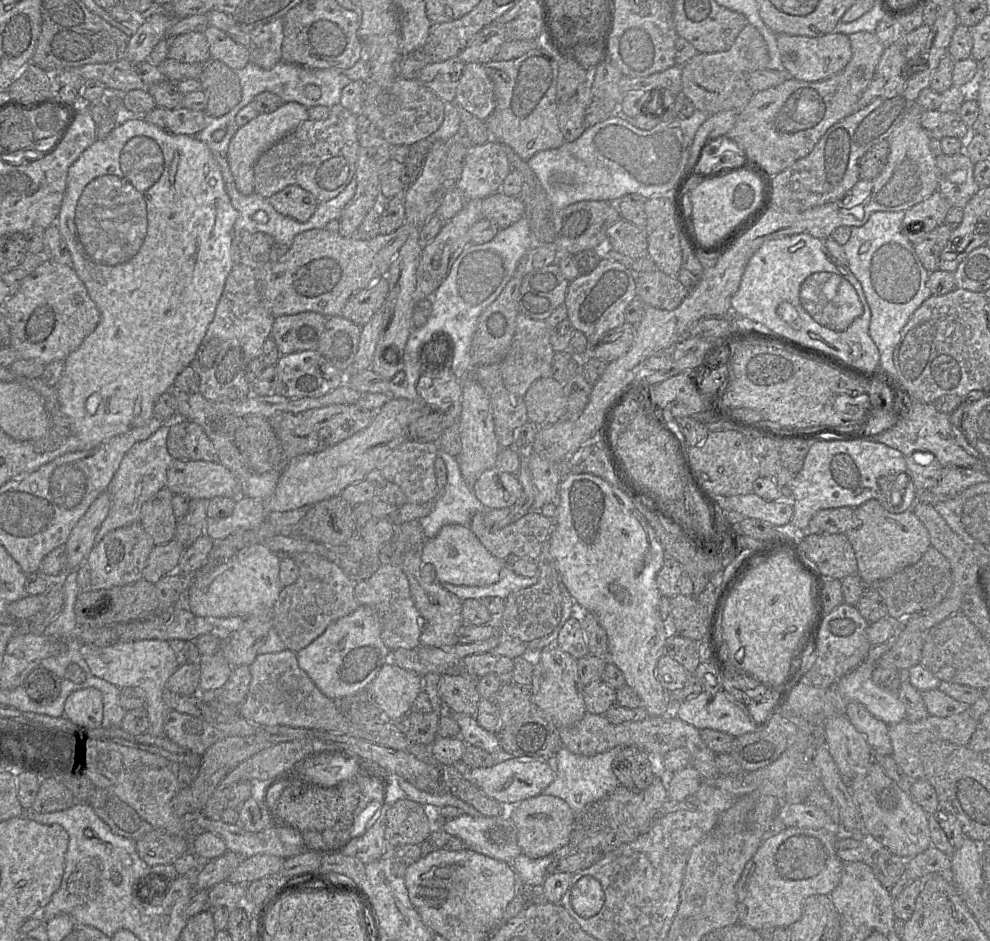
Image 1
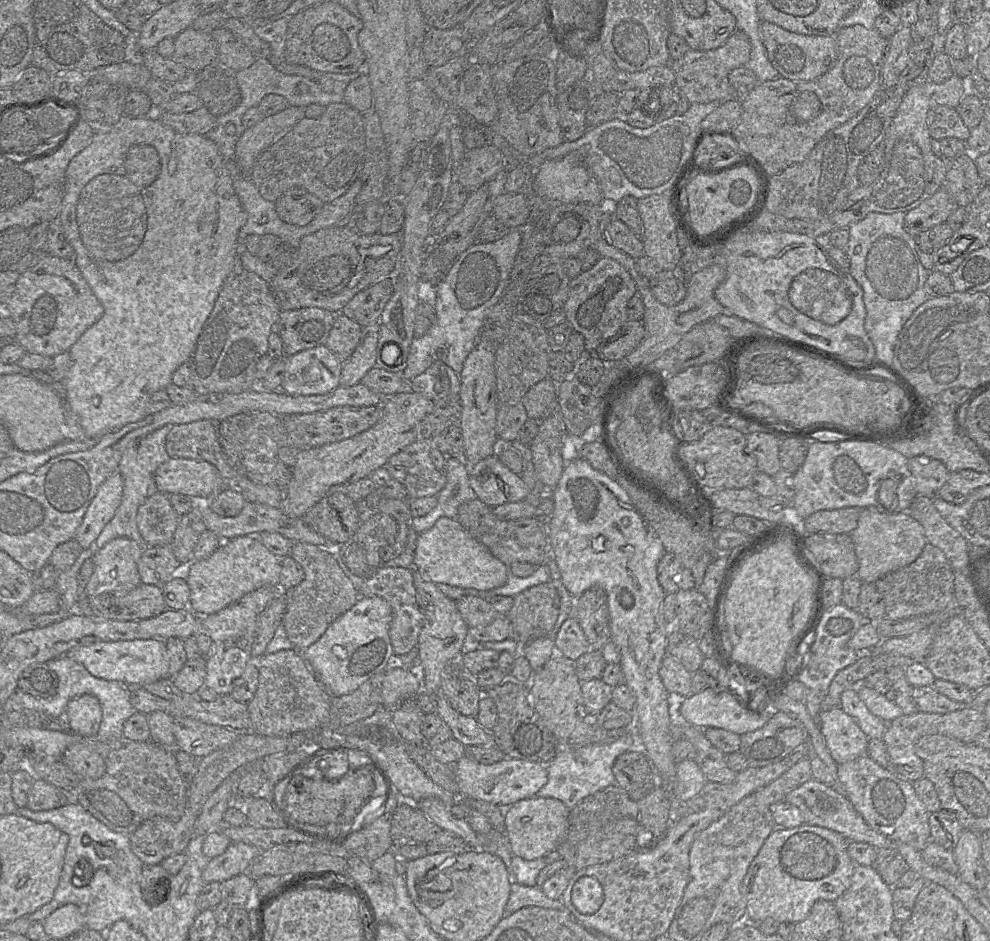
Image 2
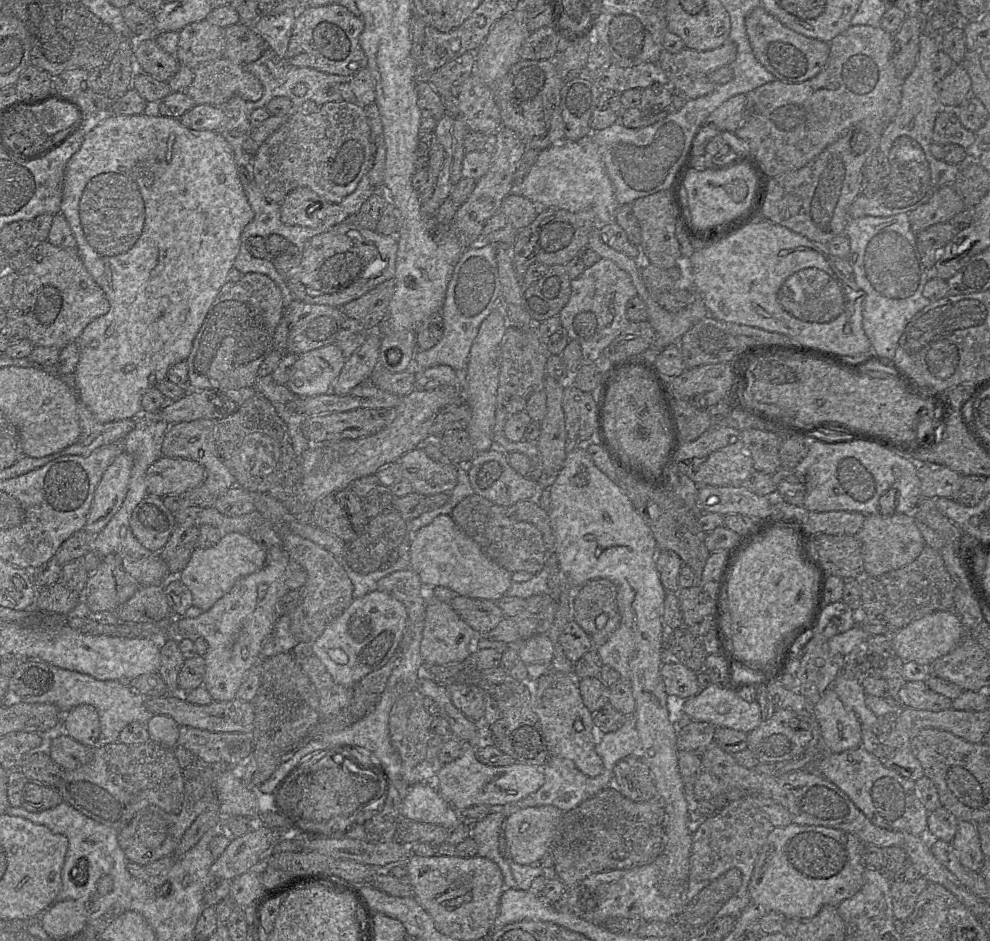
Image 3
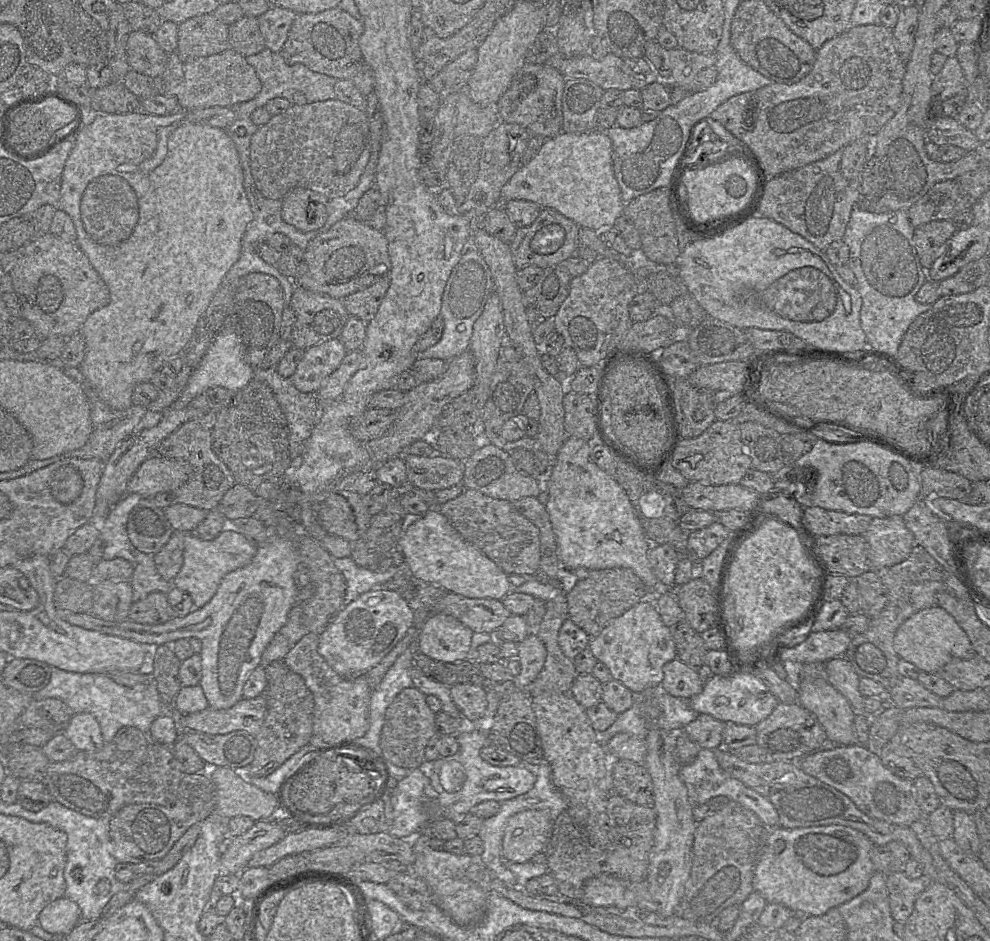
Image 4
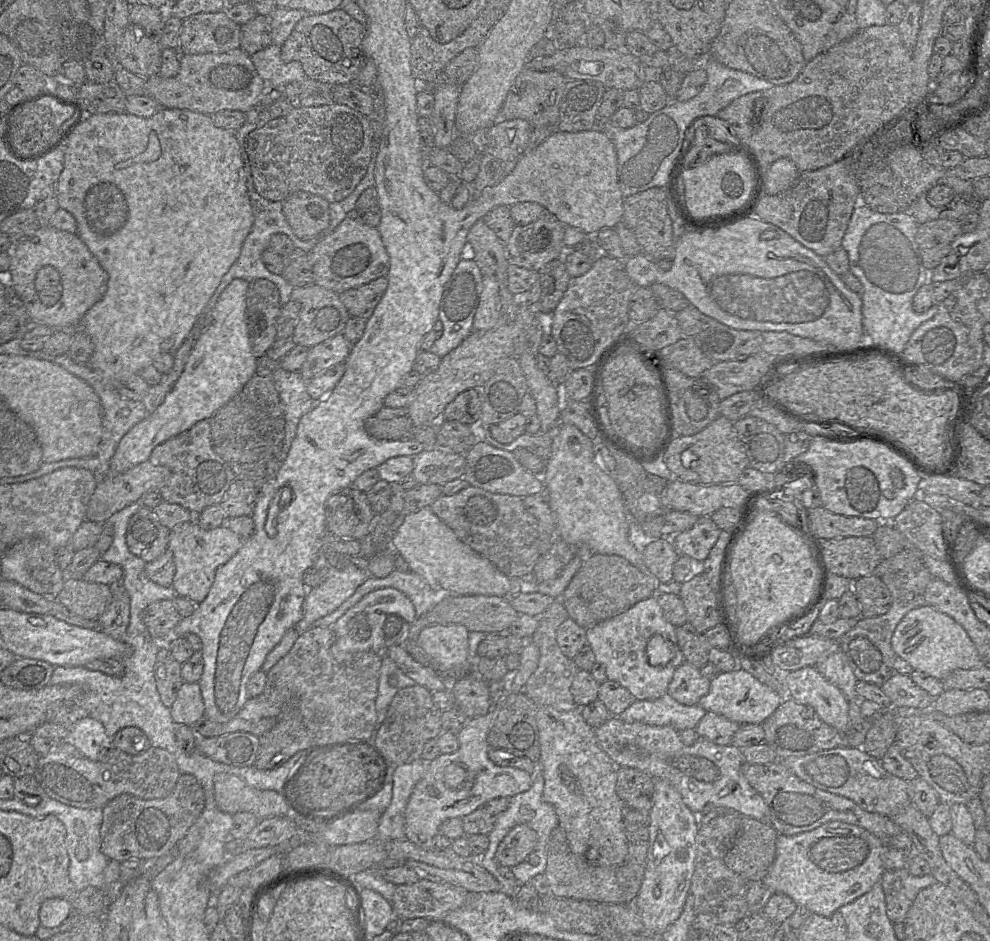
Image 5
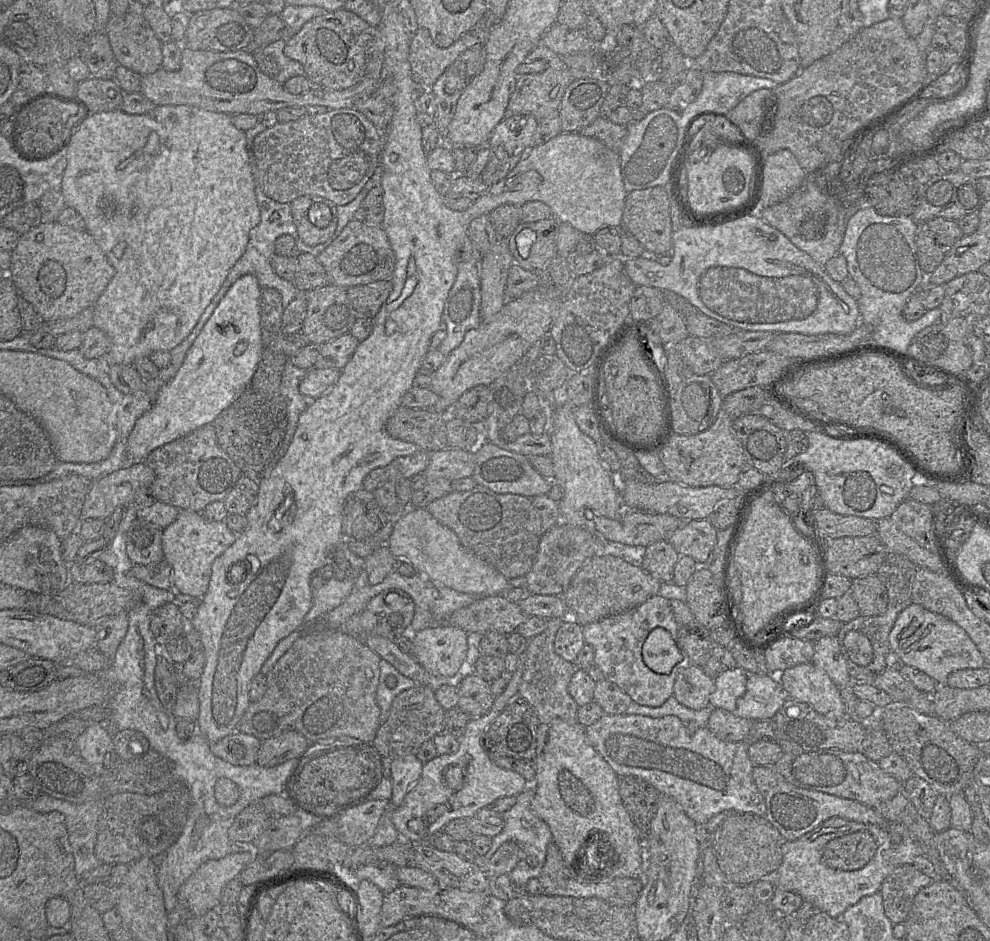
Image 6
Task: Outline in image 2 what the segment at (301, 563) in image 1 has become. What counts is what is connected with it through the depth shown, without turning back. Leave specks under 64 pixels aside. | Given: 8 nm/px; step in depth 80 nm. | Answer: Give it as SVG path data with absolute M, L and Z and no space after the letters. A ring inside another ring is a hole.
M294 542L289 556L303 568L304 579L298 585L283 591L286 598L286 609L282 624L285 627L288 639L295 646L295 649L303 651L317 641L334 620L348 611L357 602L360 595L333 555L332 546L321 548L310 543Z

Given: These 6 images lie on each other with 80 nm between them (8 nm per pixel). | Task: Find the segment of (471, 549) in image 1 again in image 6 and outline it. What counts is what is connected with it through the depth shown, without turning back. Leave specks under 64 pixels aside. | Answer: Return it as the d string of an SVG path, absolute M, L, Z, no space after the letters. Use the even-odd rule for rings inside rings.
M408 508L394 518L393 530L386 545L394 557L409 560L417 573L424 573L435 583L456 591L494 596L504 595L511 588L505 576L467 550L457 535L442 525L426 508Z

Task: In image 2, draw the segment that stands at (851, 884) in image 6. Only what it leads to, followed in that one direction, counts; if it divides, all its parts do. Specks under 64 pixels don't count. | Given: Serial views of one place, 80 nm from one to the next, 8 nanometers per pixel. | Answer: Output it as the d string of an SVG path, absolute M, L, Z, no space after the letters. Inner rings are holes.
M802 824L794 828L775 827L751 862L741 884L741 894L746 901L746 919L754 924L766 918L795 924L808 916L817 900L834 902L851 885L856 868L848 854L849 843L842 834L821 826Z

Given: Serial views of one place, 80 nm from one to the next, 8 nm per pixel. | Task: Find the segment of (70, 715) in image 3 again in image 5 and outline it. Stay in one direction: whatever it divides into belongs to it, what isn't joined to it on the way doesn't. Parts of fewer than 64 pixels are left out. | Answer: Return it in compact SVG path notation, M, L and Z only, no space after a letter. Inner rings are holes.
M87 716L69 728L66 741L86 758L100 761L112 748L111 740L107 736L103 724L91 716Z

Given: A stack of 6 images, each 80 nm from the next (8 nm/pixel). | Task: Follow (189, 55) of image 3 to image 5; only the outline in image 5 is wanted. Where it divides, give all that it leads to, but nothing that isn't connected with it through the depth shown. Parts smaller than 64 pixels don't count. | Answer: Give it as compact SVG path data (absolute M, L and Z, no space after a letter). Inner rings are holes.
M225 11L217 13L198 13L183 20L180 31L179 47L180 54L206 54L226 53L240 48L241 25L232 21Z

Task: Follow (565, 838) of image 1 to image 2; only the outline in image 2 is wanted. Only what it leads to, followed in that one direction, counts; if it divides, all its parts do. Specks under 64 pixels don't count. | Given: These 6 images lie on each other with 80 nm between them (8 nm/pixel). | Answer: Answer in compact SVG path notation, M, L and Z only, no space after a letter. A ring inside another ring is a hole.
M531 797L521 800L504 810L504 833L511 853L524 860L536 860L557 850L567 831L570 810L555 798Z

